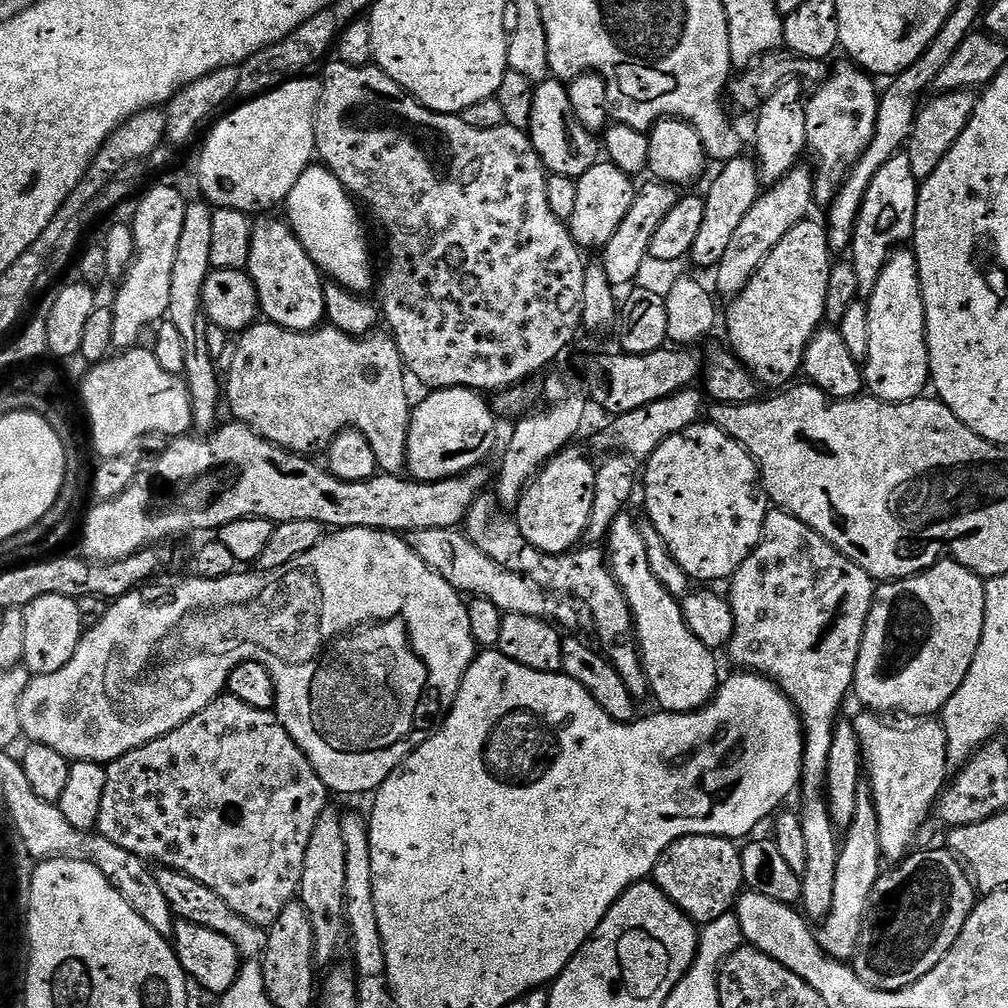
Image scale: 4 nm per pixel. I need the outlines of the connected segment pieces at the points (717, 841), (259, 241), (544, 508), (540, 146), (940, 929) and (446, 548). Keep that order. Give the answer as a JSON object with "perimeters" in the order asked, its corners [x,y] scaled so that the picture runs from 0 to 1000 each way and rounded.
{"perimeters":[[[[682,829],[653,851],[646,872],[691,919],[722,909],[739,884],[735,842],[715,829]]],[[[281,217],[253,219],[244,267],[252,280],[261,316],[289,329],[312,329],[322,320],[322,275]]],[[[571,442],[561,444],[536,465],[535,472],[524,481],[520,491],[516,494],[516,499],[510,504],[512,517],[518,526],[518,534],[522,534],[522,538],[526,538],[526,542],[551,552],[557,552],[559,548],[568,547],[578,537],[581,520],[585,518],[585,506],[589,503],[591,466],[592,461],[586,460],[571,445]]],[[[545,77],[532,84],[530,110],[526,113],[522,130],[530,149],[534,149],[534,157],[538,157],[541,168],[549,175],[576,175],[596,158],[596,140],[581,130],[577,121],[573,121],[569,105],[565,105],[565,93],[561,80]]],[[[939,840],[925,841],[922,845],[910,844],[908,847],[902,847],[888,858],[885,869],[889,872],[889,877],[893,882],[889,889],[893,892],[893,910],[881,921],[881,952],[877,952],[877,880],[876,876],[867,879],[863,887],[861,896],[861,906],[857,912],[857,922],[853,928],[853,934],[849,939],[847,949],[847,959],[851,970],[859,974],[859,978],[867,978],[867,982],[879,982],[880,984],[890,984],[923,966],[935,950],[950,935],[950,927],[958,919],[965,901],[970,896],[970,882],[957,858],[949,850],[940,844]]],[[[451,524],[415,526],[404,529],[403,535],[411,550],[415,550],[415,554],[419,554],[423,562],[442,573],[442,577],[446,577],[446,581],[450,581],[457,589],[469,587],[470,590],[485,595],[490,602],[497,603],[495,606],[500,609],[526,609],[539,615],[547,613],[560,625],[571,625],[575,619],[577,603],[570,594],[557,593],[543,587],[524,572],[510,565],[502,565],[502,562],[494,562],[494,558],[478,550],[478,546],[474,546],[474,542],[470,542],[470,538],[466,538],[466,534],[460,531],[459,527]]]]}

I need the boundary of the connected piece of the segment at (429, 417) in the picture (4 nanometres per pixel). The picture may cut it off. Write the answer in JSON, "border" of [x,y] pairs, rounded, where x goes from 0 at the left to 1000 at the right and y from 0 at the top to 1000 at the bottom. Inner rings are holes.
{"border":[[[438,385],[424,390],[418,401],[414,400],[409,407],[407,431],[405,432],[404,471],[410,476],[441,476],[447,472],[456,472],[467,464],[479,461],[480,455],[488,448],[492,440],[493,410],[489,402],[484,401],[479,392],[471,385]]]}

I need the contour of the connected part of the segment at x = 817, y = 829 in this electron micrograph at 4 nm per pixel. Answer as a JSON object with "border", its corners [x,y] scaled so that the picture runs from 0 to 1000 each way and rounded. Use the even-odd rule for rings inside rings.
{"border":[[[777,506],[763,507],[762,513],[758,515],[758,531],[754,533],[754,538],[750,545],[747,546],[736,558],[736,562],[732,562],[732,565],[724,572],[724,580],[726,584],[720,587],[720,594],[726,600],[726,608],[728,609],[728,629],[726,636],[722,638],[720,650],[731,659],[731,664],[741,665],[743,668],[751,671],[758,671],[761,675],[766,675],[775,685],[777,685],[783,692],[790,705],[794,708],[794,715],[798,717],[798,756],[796,758],[796,768],[794,770],[794,780],[792,790],[798,793],[798,799],[792,802],[794,814],[796,815],[796,824],[800,830],[800,863],[796,866],[798,878],[796,879],[796,891],[793,900],[796,902],[797,908],[806,915],[816,915],[823,907],[827,899],[827,871],[831,868],[831,847],[835,836],[834,830],[831,828],[829,817],[825,814],[825,808],[821,801],[819,793],[819,783],[821,781],[821,761],[823,760],[823,740],[827,737],[827,724],[831,715],[834,713],[833,701],[837,698],[837,693],[843,690],[849,678],[849,658],[851,657],[851,649],[855,641],[855,633],[859,625],[859,617],[861,610],[867,598],[867,576],[864,571],[859,569],[859,565],[855,565],[843,554],[839,554],[828,544],[823,542],[823,538],[819,538],[819,534],[815,534],[804,522],[800,522],[790,512]]]}

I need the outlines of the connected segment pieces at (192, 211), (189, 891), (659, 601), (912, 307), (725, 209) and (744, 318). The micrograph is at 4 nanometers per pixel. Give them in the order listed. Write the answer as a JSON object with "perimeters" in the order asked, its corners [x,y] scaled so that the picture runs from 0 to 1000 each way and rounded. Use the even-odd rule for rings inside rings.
{"perimeters":[[[[192,200],[187,202],[187,207],[185,208],[185,216],[181,220],[181,237],[177,239],[177,252],[173,255],[173,277],[169,280],[169,304],[167,305],[166,316],[173,319],[173,323],[177,323],[177,328],[181,331],[181,339],[185,339],[185,363],[183,364],[182,376],[187,382],[187,389],[190,393],[190,416],[192,418],[193,424],[198,427],[210,427],[215,424],[216,416],[214,417],[214,412],[217,411],[218,405],[220,409],[220,377],[214,374],[214,365],[216,365],[215,358],[210,356],[208,351],[208,343],[204,343],[204,331],[206,330],[206,314],[202,312],[202,305],[200,304],[200,284],[204,280],[207,269],[210,266],[210,261],[208,260],[208,227],[210,224],[210,212],[211,207],[207,205],[205,201],[197,200],[198,202],[192,202]]],[[[159,861],[155,865],[155,874],[157,879],[161,879],[161,887],[165,887],[165,895],[169,895],[172,907],[179,913],[188,913],[196,919],[204,919],[220,927],[220,931],[228,931],[228,935],[232,935],[239,949],[261,949],[266,934],[265,924],[252,915],[244,915],[240,907],[228,903],[228,899],[224,899],[224,895],[220,895],[220,891],[216,891],[216,887],[208,883],[208,879],[200,879],[200,875],[192,875],[187,869],[180,869],[169,861]]],[[[626,510],[614,512],[609,522],[605,522],[601,551],[607,571],[621,589],[627,605],[629,635],[635,645],[635,655],[639,658],[646,693],[651,693],[654,701],[661,706],[690,706],[700,701],[706,696],[716,675],[716,671],[710,668],[707,644],[688,633],[685,621],[679,616],[676,596],[666,591],[661,581],[649,573],[635,520]]],[[[894,244],[886,250],[884,258],[871,276],[871,284],[867,284],[859,301],[863,315],[863,351],[860,357],[856,358],[855,368],[860,388],[878,401],[894,401],[914,396],[918,392],[917,384],[920,386],[923,381],[921,336],[919,335],[919,308],[915,300],[909,252],[904,245]]],[[[736,153],[721,160],[715,167],[718,168],[707,177],[706,184],[698,194],[696,228],[692,228],[692,236],[688,236],[685,251],[685,258],[692,265],[702,268],[709,267],[714,261],[716,252],[720,252],[720,244],[724,244],[724,236],[728,236],[736,216],[740,216],[741,210],[746,207],[756,189],[754,169],[749,158],[742,156],[741,159],[741,154]]],[[[809,216],[797,218],[768,244],[742,283],[723,301],[725,348],[759,386],[781,386],[795,372],[802,340],[818,320],[819,280],[823,280],[826,261],[820,225]]]]}

